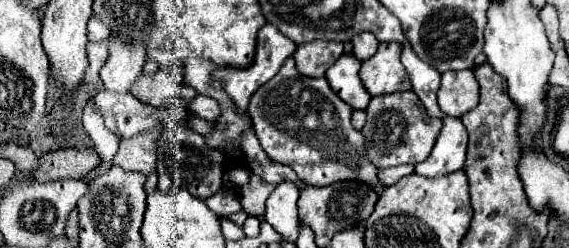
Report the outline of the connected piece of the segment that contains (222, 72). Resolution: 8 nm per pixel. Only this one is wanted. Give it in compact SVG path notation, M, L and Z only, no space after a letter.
M265 25L265 27L259 31L259 35L257 35L257 49L255 49L255 57L253 57L251 65L249 65L249 67L217 67L217 69L213 71L213 79L215 79L215 81L221 79L221 81L219 81L221 87L227 91L227 95L233 99L233 103L235 103L241 111L245 111L245 109L249 107L251 95L253 95L263 83L267 83L271 77L277 75L279 67L283 65L283 61L285 61L287 57L293 55L295 47L297 47L297 45L295 45L293 41L289 41L285 35L277 33L277 29L275 29L273 25Z

